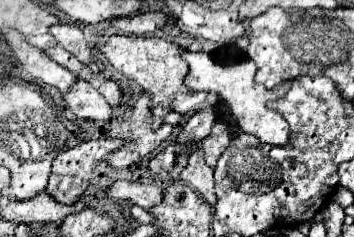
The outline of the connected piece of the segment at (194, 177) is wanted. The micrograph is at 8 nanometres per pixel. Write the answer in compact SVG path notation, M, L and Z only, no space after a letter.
M190 149L190 159L186 169L180 173L182 181L188 181L198 195L202 195L212 207L216 205L214 193L214 169L210 169L204 161L202 149Z

